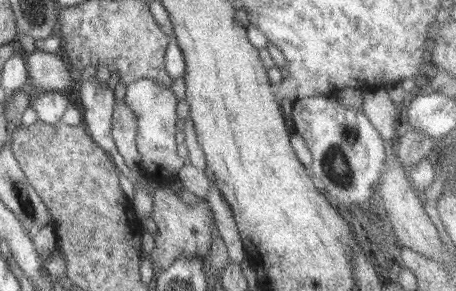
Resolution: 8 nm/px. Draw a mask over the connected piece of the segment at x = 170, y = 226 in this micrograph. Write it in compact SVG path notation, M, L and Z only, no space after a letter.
M167 185L154 188L152 219L157 223L157 231L153 234L156 241L150 256L154 266L165 271L172 263L180 257L201 257L209 252L212 241L212 233L217 227L211 206L204 198L199 198L195 205L186 204L178 197L174 190Z

